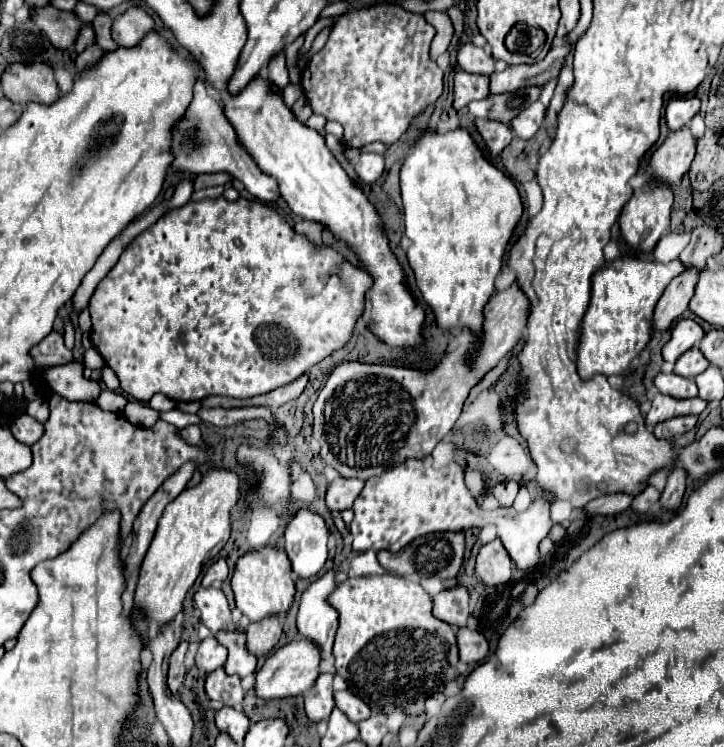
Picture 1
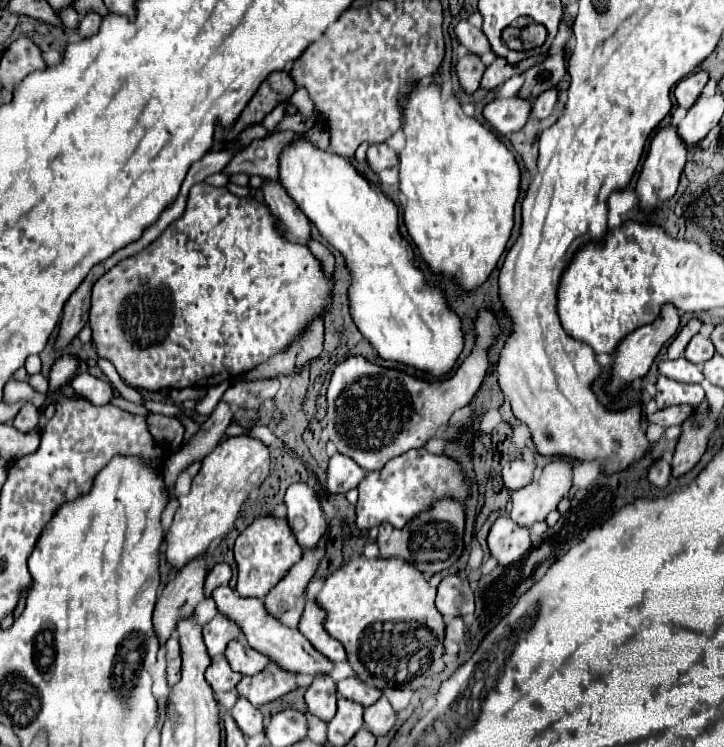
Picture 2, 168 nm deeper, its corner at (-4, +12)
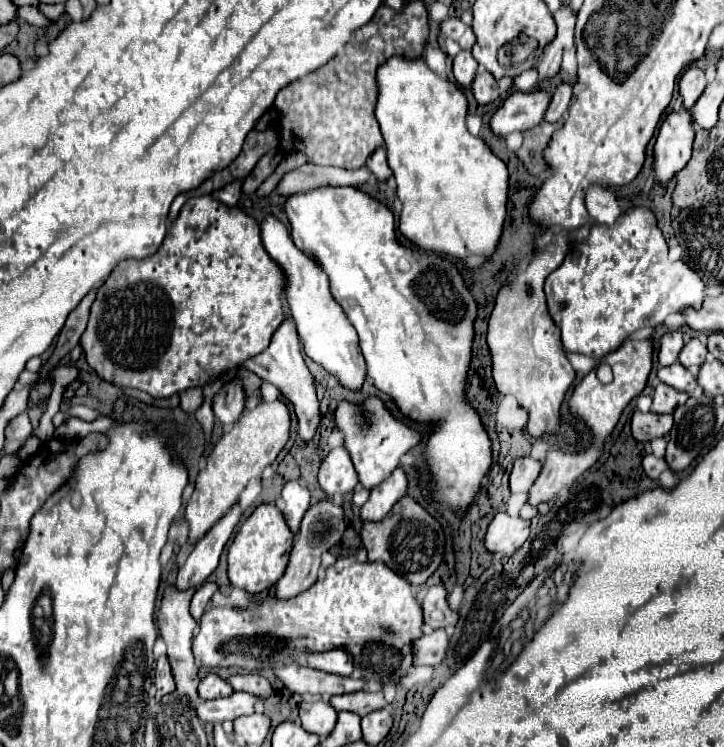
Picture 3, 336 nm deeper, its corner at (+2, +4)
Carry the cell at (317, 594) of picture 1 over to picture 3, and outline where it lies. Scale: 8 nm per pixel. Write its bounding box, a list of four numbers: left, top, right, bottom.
[309,650,355,676]

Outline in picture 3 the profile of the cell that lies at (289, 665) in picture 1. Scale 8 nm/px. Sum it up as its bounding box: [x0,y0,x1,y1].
[195,692,257,724]

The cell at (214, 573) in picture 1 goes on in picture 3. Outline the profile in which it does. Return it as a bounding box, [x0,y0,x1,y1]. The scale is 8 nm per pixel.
[191,582,217,622]

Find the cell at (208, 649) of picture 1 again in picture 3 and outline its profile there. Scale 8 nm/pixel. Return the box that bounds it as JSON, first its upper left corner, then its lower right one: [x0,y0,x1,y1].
[193,556,423,680]

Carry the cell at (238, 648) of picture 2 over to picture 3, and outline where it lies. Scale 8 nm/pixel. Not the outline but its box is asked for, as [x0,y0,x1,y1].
[229,672,273,700]

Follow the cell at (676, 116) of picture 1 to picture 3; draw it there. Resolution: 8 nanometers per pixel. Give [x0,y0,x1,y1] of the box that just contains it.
[679,68,707,108]

